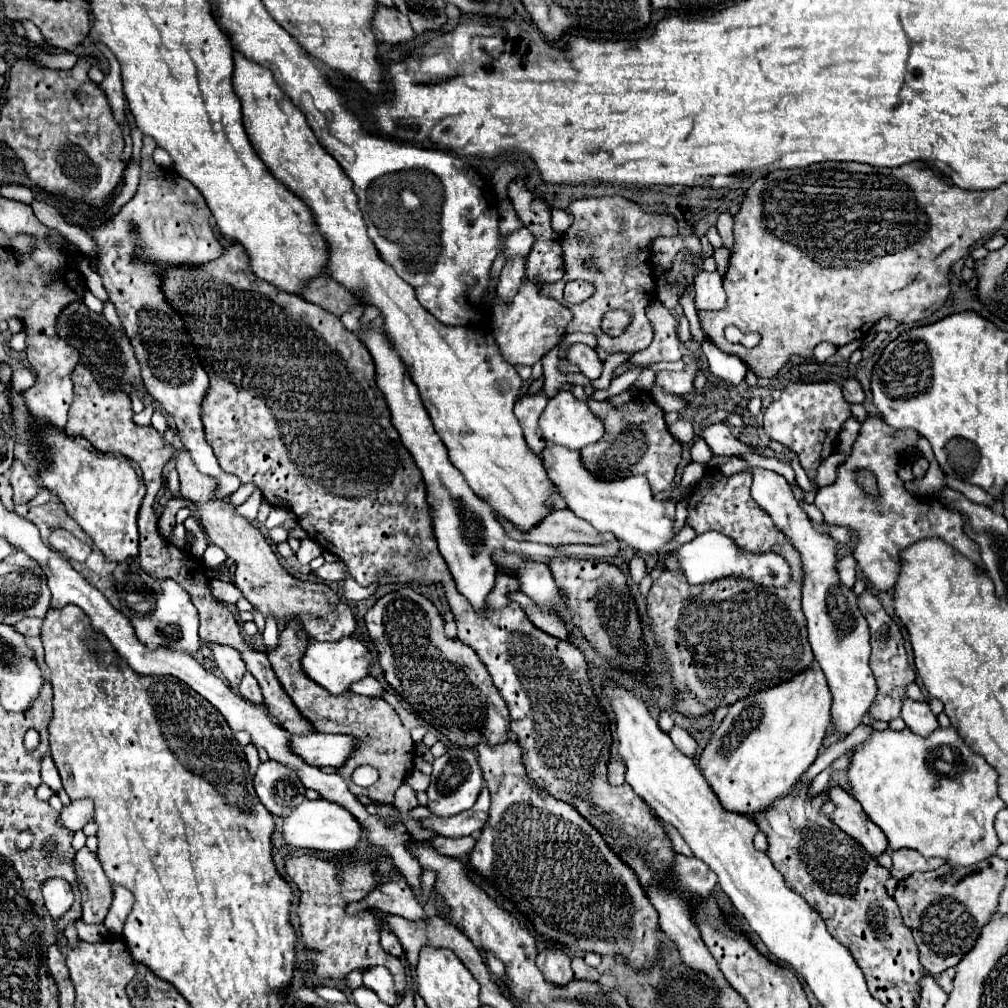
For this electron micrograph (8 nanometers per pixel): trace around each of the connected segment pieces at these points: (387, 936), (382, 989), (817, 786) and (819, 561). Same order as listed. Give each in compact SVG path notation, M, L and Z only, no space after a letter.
M384 928L384 930L382 930L380 944L382 944L382 948L384 948L386 952L390 952L390 954L396 956L396 958L400 958L400 956L404 954L400 940L394 936L394 932L390 932L390 928Z
M370 968L362 972L364 976L364 986L374 990L388 1006L396 1006L398 1004L398 994L394 992L394 980L390 976L390 972L386 972L386 968Z
M826 768L824 772L820 772L820 774L814 778L808 794L810 794L810 796L816 796L816 794L820 794L822 790L826 790L826 786L828 786L828 782L830 782L830 774L832 774L832 768Z
M714 456L708 466L718 466L726 476L742 470L752 472L752 498L760 504L762 510L772 518L774 526L788 538L788 542L800 552L802 558L802 612L808 622L808 640L812 652L822 666L830 692L832 692L832 724L846 736L858 724L862 724L862 716L868 712L870 704L876 696L876 680L868 666L870 660L870 632L868 622L858 610L856 596L850 588L846 588L836 572L836 540L818 532L806 512L800 508L798 500L790 484L784 476L768 470L748 468L744 460L730 456Z

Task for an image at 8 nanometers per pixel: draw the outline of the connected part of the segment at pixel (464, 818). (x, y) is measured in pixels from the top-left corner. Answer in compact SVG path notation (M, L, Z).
M484 786L474 808L460 812L458 816L450 816L446 820L436 818L436 816L422 818L422 828L428 828L448 838L462 838L462 836L472 836L472 834L476 836L488 820L488 808L490 808L490 794L488 794L488 788Z

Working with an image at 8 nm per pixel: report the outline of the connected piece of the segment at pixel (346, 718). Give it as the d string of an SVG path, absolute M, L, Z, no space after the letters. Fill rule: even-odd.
M288 624L284 628L284 632L280 634L278 648L268 652L268 658L272 662L276 678L280 680L280 686L292 698L298 712L308 720L308 724L316 732L348 734L362 742L354 748L354 752L348 756L348 760L336 770L350 784L350 792L356 796L370 796L382 804L392 804L394 792L402 786L406 774L414 768L414 742L410 738L410 732L402 726L396 710L388 702L384 702L380 698L352 694L352 692L334 696L334 694L326 692L324 688L318 688L318 684L314 684L312 680L306 680L306 676L302 676L302 668L300 668L302 652L306 652L306 646L308 646L306 634L298 632L298 628L294 628L294 624ZM362 764L370 764L380 772L378 782L368 788L356 786L350 778L354 768L358 768Z

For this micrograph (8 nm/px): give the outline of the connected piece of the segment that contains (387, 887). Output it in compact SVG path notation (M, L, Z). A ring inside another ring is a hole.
M380 858L380 874L386 880L384 884L380 884L376 890L372 890L366 900L350 904L348 906L348 914L356 914L362 908L370 906L374 910L380 910L382 914L394 914L394 916L402 916L406 920L426 920L426 914L422 910L422 906L418 904L412 888L406 884L406 880L402 880L402 876L398 874L398 870L394 870L394 866Z

